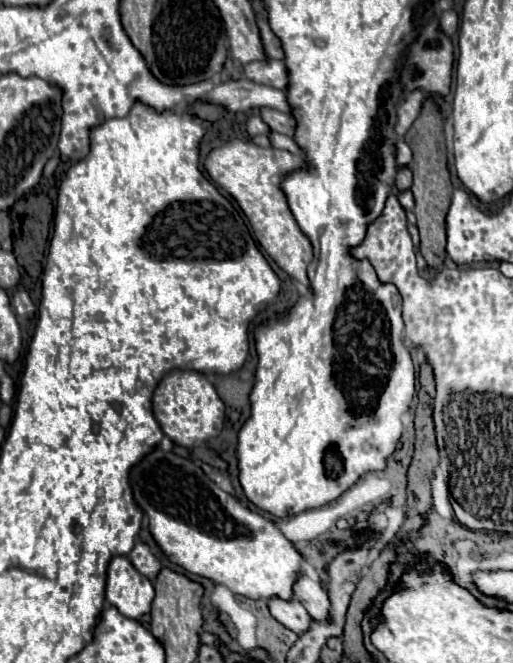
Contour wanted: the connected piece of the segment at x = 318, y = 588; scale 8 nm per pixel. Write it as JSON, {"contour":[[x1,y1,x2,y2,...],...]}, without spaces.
{"contour":[[308,572,298,574,298,580,294,580,294,598,308,610,314,620,328,620,330,600,324,592,324,586,316,578,310,578]]}

